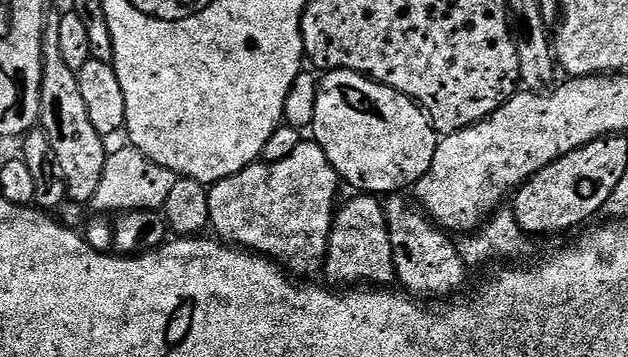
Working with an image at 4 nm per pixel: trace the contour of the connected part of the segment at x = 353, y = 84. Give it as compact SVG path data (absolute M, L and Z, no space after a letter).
M331 69L318 82L312 139L322 148L324 155L328 155L328 163L338 172L339 178L354 188L351 190L366 195L393 195L406 191L409 185L410 188L417 186L428 167L432 167L432 155L440 137L435 133L426 110L410 97L362 73Z

